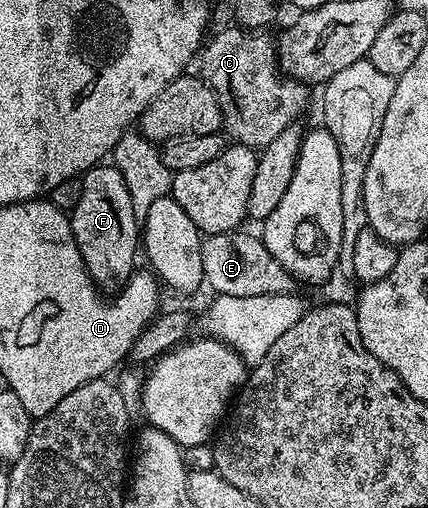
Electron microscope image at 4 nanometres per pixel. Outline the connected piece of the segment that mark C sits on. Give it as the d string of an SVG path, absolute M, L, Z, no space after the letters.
M241 28L233 29L220 31L211 42L209 39L201 47L202 71L200 71L200 77L212 88L212 92L220 104L225 133L239 146L261 148L272 144L272 140L276 140L276 136L280 136L280 132L284 132L284 128L293 126L299 121L298 117L305 112L306 101L310 98L309 92L306 91L309 89L307 83L298 82L295 78L287 78L279 71L276 42L273 37L269 38L269 33L251 32Z

